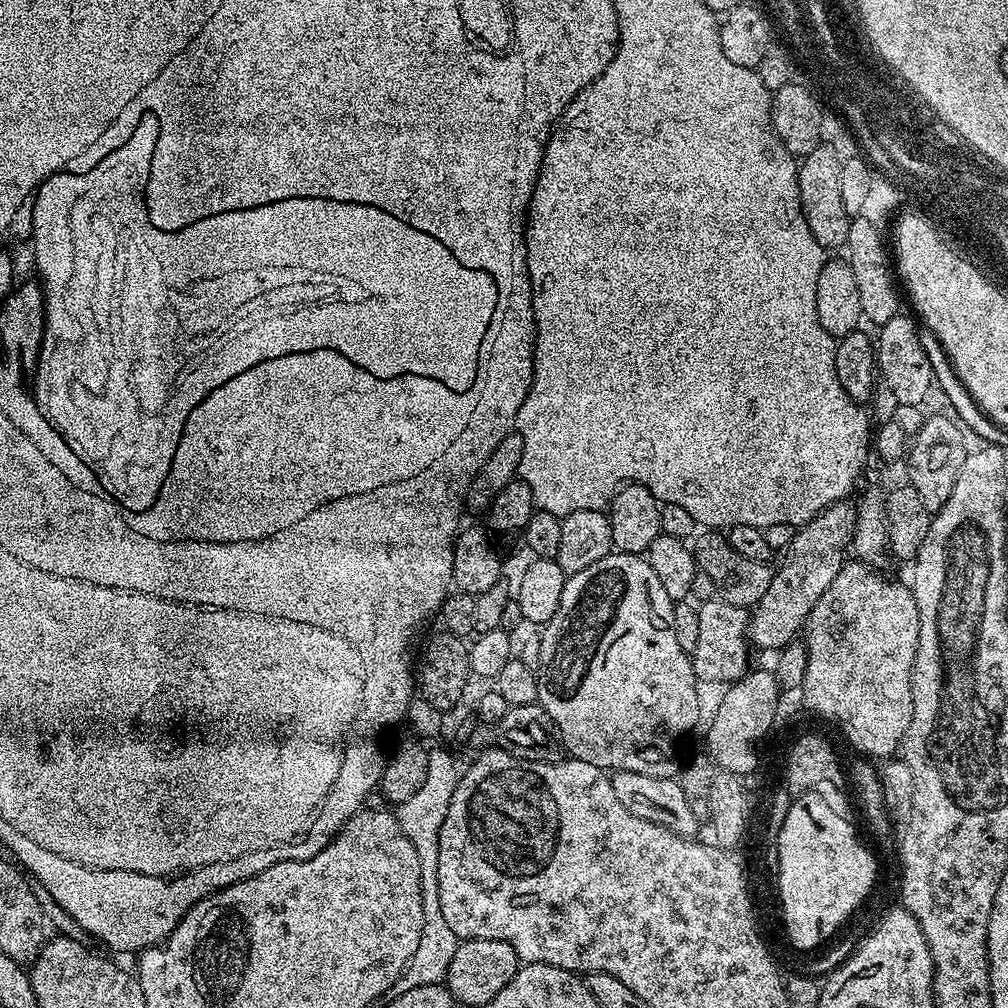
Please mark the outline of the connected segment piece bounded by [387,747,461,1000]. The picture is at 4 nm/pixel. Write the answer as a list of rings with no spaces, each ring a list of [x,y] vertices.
[[[436,747],[428,751],[426,778],[422,787],[414,790],[410,798],[395,805],[394,815],[398,826],[402,826],[402,834],[410,838],[410,846],[414,846],[414,854],[418,854],[418,870],[422,886],[422,938],[418,938],[418,950],[414,950],[414,958],[406,966],[406,970],[390,986],[387,999],[398,998],[398,994],[406,994],[406,990],[414,990],[414,986],[430,986],[443,984],[448,979],[450,962],[454,959],[454,950],[458,937],[450,930],[446,918],[442,918],[442,906],[438,906],[438,834],[442,830],[442,822],[446,822],[446,810],[450,810],[450,798],[454,798],[456,783],[461,773],[444,764],[444,758]]]

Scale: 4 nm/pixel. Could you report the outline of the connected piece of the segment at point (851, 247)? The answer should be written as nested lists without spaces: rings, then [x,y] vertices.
[[[867,215],[850,219],[850,234],[846,245],[846,259],[854,270],[854,279],[858,282],[858,302],[862,302],[861,317],[874,326],[889,322],[901,311],[900,296],[896,293],[898,276],[886,243],[886,236],[878,227],[877,221]]]

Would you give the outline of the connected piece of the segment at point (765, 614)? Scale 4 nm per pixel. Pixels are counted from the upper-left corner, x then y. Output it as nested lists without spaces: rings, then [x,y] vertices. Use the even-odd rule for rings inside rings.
[[[841,502],[832,504],[826,510],[822,510],[810,522],[799,525],[798,530],[793,534],[793,540],[785,548],[780,557],[780,565],[775,565],[772,581],[766,589],[766,594],[754,605],[750,612],[748,622],[748,638],[753,645],[760,648],[774,648],[781,650],[792,640],[801,635],[804,624],[808,621],[810,610],[818,606],[818,598],[826,594],[830,582],[840,572],[840,568],[846,562],[852,547],[852,538],[855,534],[857,505],[852,502]]]

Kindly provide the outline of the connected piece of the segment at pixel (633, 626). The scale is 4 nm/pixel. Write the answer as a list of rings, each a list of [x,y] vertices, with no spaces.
[[[613,550],[606,558],[598,558],[594,566],[586,566],[586,570],[571,573],[565,579],[562,590],[562,602],[558,602],[558,610],[554,610],[554,618],[543,625],[544,636],[539,637],[540,666],[536,673],[538,682],[538,702],[554,718],[560,731],[560,742],[563,751],[573,760],[590,762],[590,766],[598,766],[612,772],[633,772],[634,774],[650,774],[651,776],[672,776],[677,771],[676,755],[680,752],[680,739],[700,720],[700,692],[698,681],[692,669],[692,657],[678,646],[678,638],[674,634],[673,600],[666,594],[662,582],[658,582],[654,570],[650,570],[647,559],[635,552],[618,552]]]

